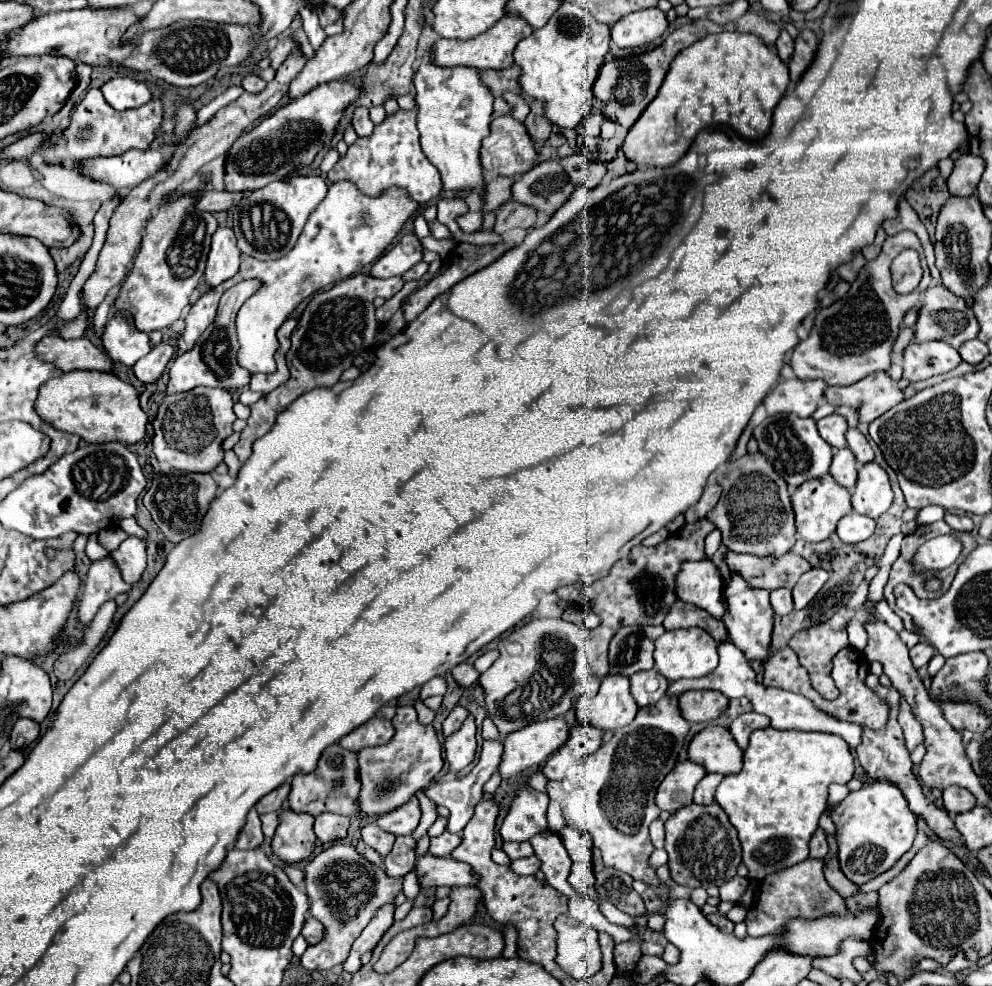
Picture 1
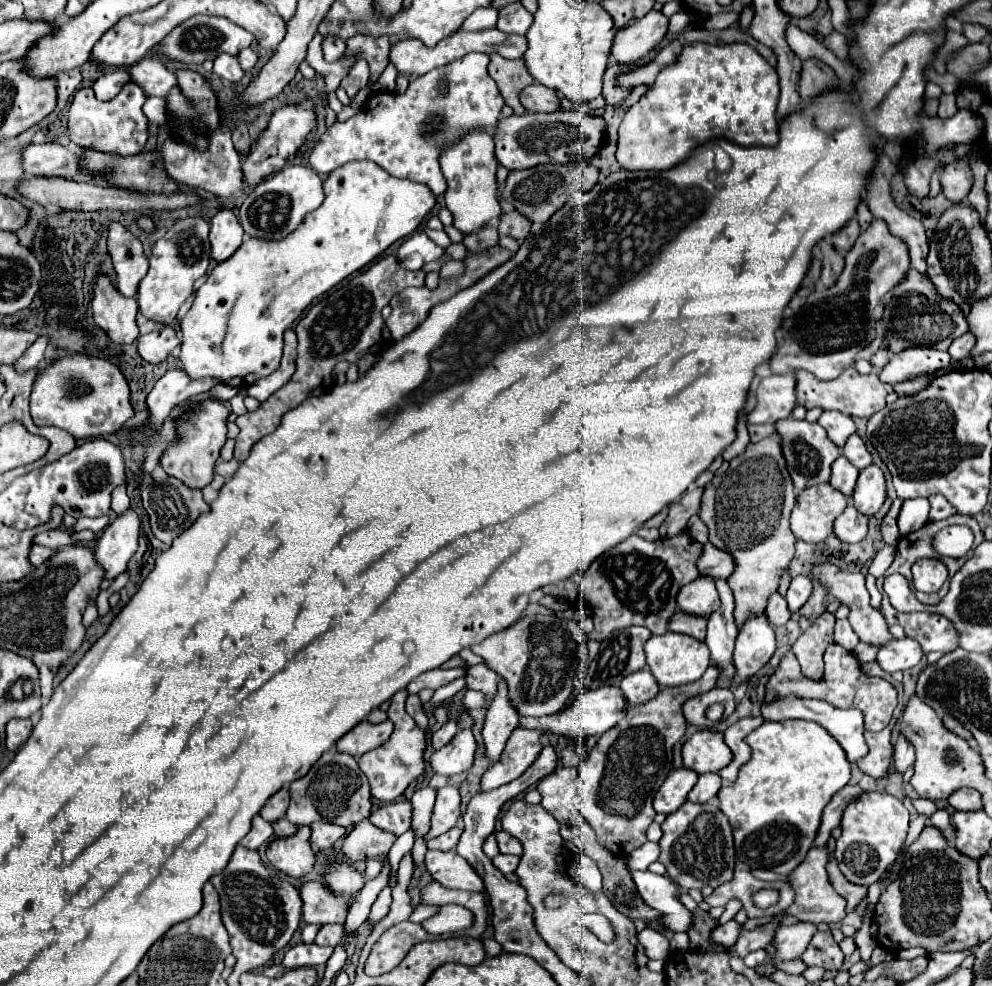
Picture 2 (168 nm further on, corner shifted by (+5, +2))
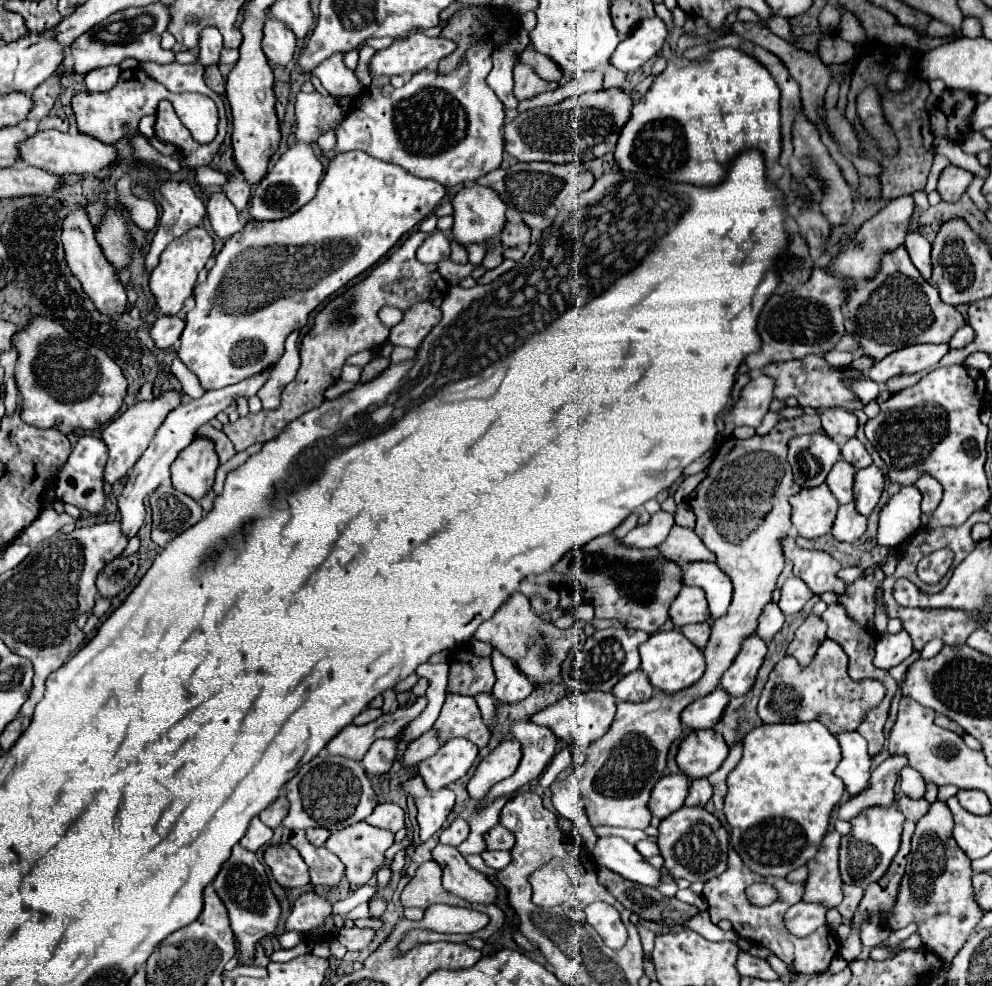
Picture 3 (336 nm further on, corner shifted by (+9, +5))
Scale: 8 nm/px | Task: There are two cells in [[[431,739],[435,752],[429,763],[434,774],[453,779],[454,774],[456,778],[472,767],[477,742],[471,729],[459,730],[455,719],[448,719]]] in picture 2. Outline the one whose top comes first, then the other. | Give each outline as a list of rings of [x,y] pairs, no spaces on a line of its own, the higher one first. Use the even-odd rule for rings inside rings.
[[[448,719],[445,724],[442,724],[439,729],[433,731],[431,745],[435,751],[440,750],[440,748],[448,745],[455,734],[459,731],[457,722],[455,719]]]
[[[471,729],[459,730],[451,742],[433,752],[429,763],[434,774],[453,779],[467,772],[474,762],[477,749]]]

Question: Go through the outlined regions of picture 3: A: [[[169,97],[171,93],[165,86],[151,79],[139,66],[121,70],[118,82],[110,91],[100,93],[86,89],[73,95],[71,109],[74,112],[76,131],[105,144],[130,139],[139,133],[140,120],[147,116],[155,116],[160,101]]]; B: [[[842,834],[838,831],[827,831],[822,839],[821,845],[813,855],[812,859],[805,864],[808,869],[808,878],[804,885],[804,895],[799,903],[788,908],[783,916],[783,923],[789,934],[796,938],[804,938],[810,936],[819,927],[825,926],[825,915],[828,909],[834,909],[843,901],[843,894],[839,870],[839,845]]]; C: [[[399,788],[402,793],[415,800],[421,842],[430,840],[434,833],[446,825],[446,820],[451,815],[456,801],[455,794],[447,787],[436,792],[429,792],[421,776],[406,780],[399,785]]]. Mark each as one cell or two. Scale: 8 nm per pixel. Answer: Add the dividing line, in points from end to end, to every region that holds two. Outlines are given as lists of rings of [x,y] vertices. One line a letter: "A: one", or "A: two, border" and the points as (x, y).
A: one
B: two, border (800, 900), (821, 903), (826, 910)
C: one

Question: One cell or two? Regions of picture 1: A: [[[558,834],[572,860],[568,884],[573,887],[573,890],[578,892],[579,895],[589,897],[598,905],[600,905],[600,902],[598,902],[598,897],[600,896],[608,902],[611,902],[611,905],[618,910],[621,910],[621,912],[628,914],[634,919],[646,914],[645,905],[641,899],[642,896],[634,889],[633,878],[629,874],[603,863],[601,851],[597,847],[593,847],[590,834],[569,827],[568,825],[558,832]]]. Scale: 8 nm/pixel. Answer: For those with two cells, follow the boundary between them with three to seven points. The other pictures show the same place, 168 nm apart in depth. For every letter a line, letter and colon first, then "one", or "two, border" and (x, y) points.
A: two, border (593, 847), (591, 849), (591, 864), (595, 878), (593, 886), (599, 895)

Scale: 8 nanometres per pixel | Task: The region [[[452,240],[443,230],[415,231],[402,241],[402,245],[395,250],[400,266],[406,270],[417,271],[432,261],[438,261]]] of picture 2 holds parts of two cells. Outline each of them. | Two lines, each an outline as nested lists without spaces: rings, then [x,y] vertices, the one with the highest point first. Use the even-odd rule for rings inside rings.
[[[425,227],[424,233],[426,233],[437,246],[441,246],[443,250],[446,250],[448,246],[452,245],[452,240],[446,235],[443,230],[429,230],[428,227]]]
[[[415,231],[402,241],[395,250],[400,266],[406,270],[417,271],[432,261],[438,261],[444,255],[443,248],[437,246],[424,231]]]

